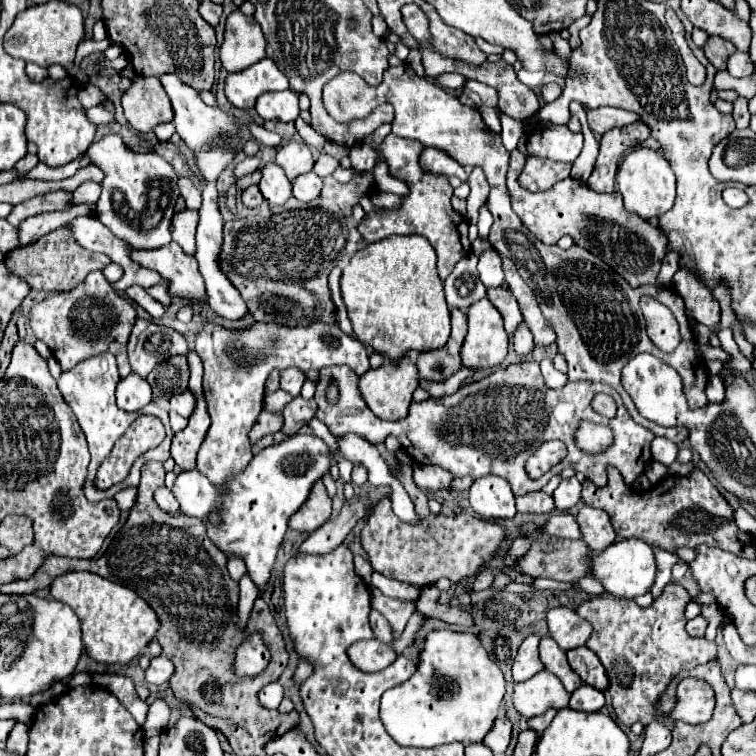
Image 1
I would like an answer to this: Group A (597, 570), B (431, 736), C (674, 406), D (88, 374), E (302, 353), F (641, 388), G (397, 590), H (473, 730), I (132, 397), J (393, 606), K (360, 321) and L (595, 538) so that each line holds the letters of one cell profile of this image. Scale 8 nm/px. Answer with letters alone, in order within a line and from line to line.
A
B H
C F
D
E
G
I
J
K
L

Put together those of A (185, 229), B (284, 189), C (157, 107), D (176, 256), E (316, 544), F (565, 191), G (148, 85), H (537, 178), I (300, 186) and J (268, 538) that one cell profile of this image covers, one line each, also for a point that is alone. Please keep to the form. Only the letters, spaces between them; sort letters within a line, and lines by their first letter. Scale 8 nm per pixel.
A
B
C G
D
E
F
H
I
J

